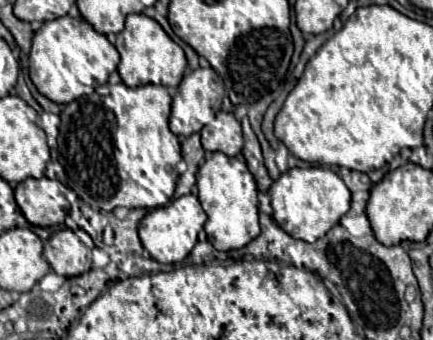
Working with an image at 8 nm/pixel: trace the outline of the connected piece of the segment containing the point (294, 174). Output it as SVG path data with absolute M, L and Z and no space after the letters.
M320 166L290 168L270 186L268 196L274 208L272 218L278 222L278 226L292 238L304 242L316 242L326 236L326 232L336 226L350 208L350 190L346 188L344 180L336 172Z

